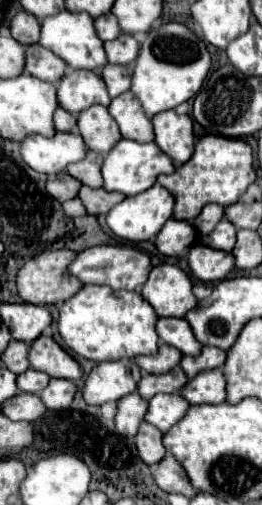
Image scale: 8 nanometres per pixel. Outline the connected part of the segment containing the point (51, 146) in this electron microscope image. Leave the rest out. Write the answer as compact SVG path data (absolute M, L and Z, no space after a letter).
M57 131L55 137L29 135L21 143L23 161L45 175L57 175L67 169L67 165L81 161L87 153L85 141L79 133Z

